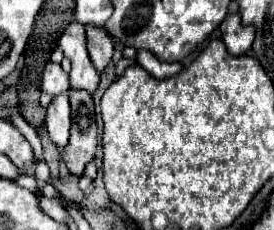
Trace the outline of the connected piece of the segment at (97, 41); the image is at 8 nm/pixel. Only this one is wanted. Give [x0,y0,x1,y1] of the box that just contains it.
[85,27,113,71]

